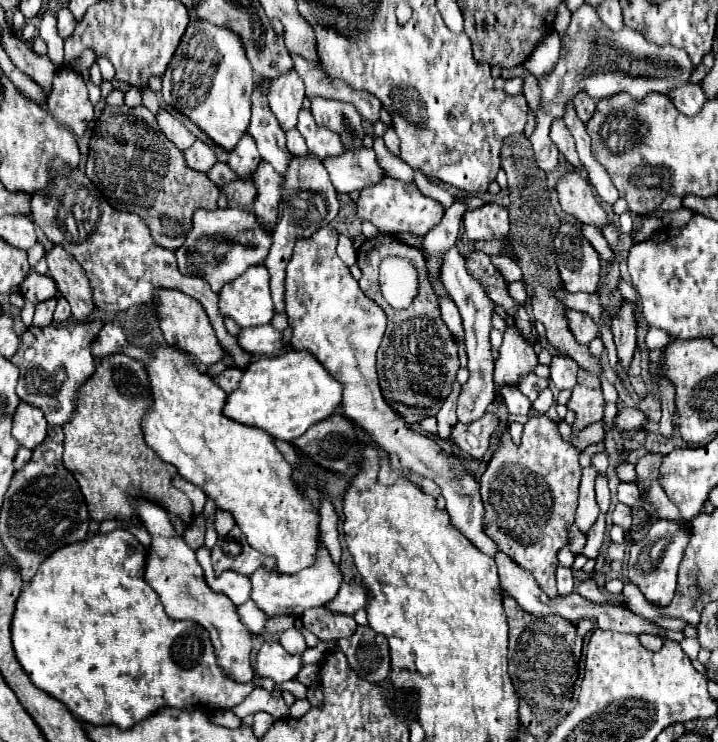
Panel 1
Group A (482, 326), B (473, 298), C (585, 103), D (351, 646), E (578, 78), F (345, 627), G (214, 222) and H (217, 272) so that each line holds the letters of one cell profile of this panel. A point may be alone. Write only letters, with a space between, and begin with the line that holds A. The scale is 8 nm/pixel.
A B
C
D
E
F
G H

